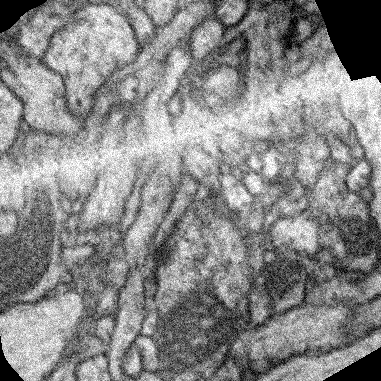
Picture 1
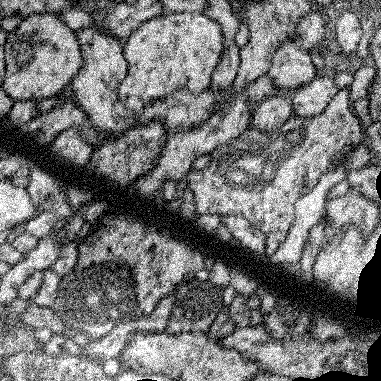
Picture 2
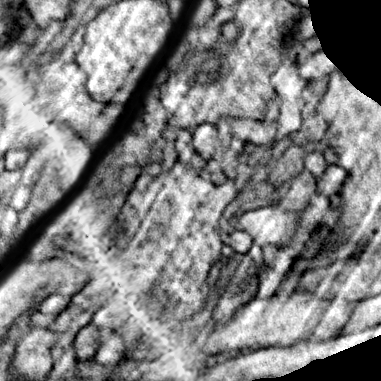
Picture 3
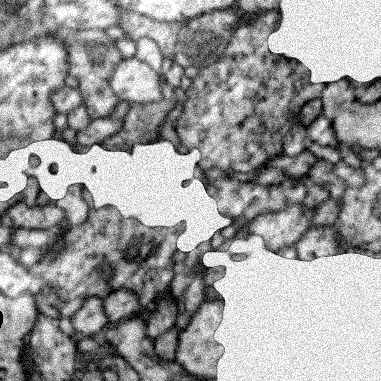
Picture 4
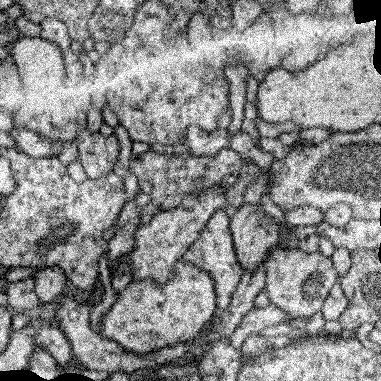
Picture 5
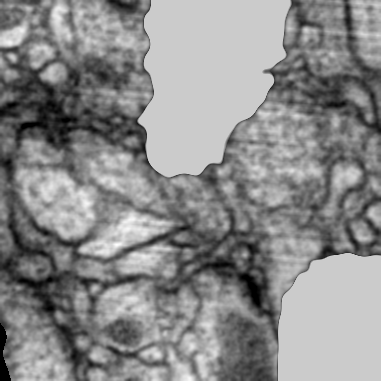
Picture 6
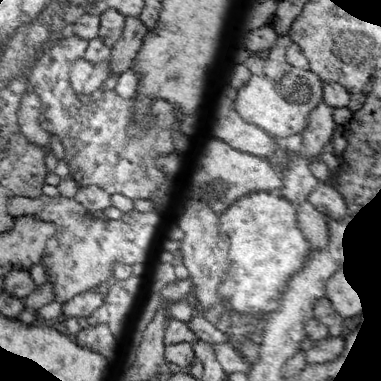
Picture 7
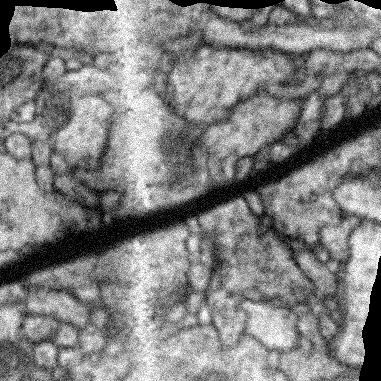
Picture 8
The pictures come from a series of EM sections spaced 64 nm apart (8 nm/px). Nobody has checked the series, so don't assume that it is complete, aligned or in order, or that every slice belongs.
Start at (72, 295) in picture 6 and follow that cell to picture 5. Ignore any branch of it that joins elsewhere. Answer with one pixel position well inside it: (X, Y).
(253, 325)

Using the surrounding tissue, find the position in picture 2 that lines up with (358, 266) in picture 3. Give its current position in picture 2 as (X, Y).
(311, 341)

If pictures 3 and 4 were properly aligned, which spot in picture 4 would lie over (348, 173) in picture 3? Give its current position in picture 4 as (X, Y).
(52, 103)

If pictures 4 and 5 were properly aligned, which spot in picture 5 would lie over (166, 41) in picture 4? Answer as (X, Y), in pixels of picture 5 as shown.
(75, 20)

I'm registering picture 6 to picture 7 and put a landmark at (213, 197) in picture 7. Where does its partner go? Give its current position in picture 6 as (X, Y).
(116, 197)

